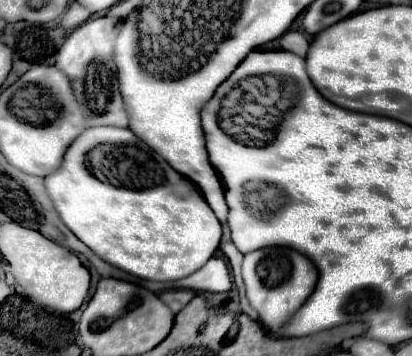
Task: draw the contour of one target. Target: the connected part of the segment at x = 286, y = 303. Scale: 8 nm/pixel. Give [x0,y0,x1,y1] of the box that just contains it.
[241,247,319,329]

